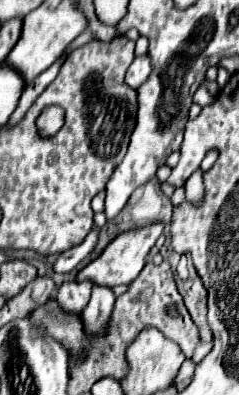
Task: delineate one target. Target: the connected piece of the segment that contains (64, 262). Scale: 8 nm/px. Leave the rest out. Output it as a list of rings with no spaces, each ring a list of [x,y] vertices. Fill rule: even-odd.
[[[92,226],[90,234],[80,244],[68,248],[66,252],[62,252],[58,256],[58,260],[54,262],[54,270],[56,272],[70,272],[72,268],[76,268],[94,250],[94,246],[98,242],[98,234],[100,234],[100,228],[98,226]]]

